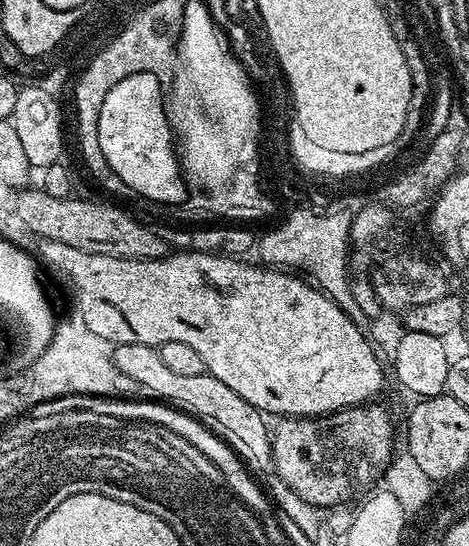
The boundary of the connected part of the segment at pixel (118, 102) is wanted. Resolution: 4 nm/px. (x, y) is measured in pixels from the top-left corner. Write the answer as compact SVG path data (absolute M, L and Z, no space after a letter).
M149 71L118 81L106 93L102 113L98 113L98 141L110 169L129 192L137 191L142 198L159 205L179 205L185 201L186 184L174 146L166 95L160 92L160 87L161 79Z

